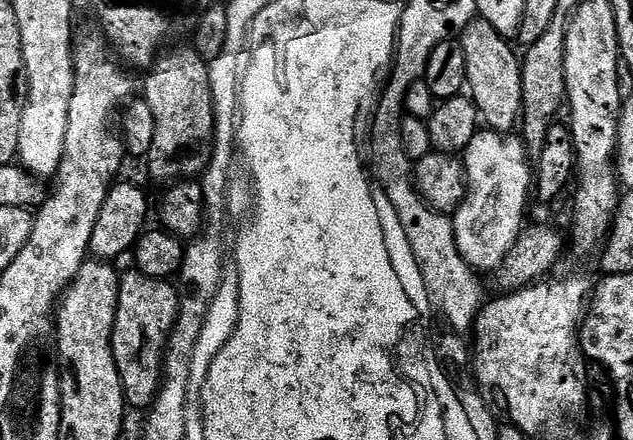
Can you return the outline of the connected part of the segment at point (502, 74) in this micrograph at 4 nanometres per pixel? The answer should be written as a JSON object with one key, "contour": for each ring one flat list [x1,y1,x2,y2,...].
{"contour":[[480,17,460,32,459,42,463,57,467,57,465,82,468,94,477,106,478,116,488,130,509,133,522,122,523,85,521,84,522,60,513,52,514,44,491,29]]}

